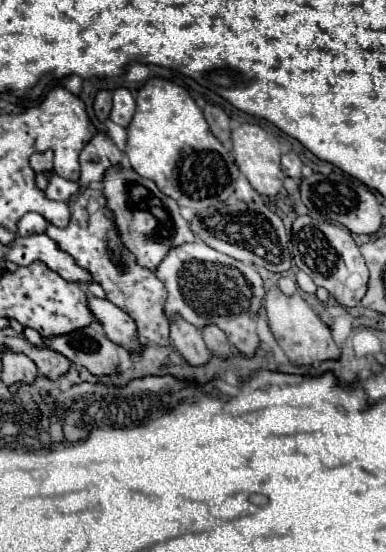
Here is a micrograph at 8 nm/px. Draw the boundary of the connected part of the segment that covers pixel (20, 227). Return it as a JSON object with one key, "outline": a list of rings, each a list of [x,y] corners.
{"outline":[[[29,212],[17,222],[17,234],[19,236],[29,236],[29,234],[41,234],[45,230],[47,220],[41,214]]]}

